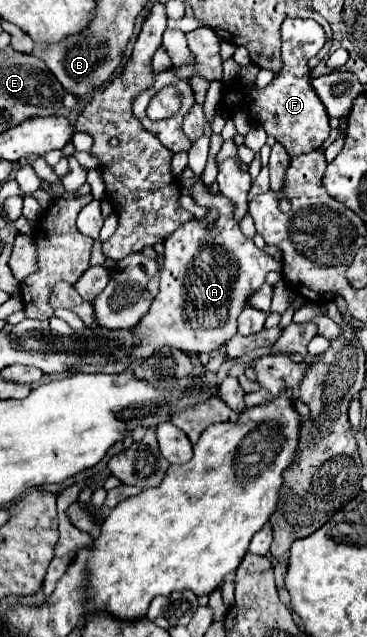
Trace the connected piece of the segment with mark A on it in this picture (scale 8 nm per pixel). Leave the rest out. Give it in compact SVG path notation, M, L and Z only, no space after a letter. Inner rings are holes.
M202 182L190 188L196 204L216 208L220 218L210 230L198 220L180 226L164 242L164 268L160 272L160 294L154 298L148 314L136 324L140 342L124 362L104 366L76 366L80 372L124 372L136 360L144 360L160 346L174 346L184 352L210 352L226 344L236 334L236 318L246 306L246 298L256 292L270 270L282 272L282 262L256 248L252 238L244 236L236 218L232 218L232 202L214 196Z

